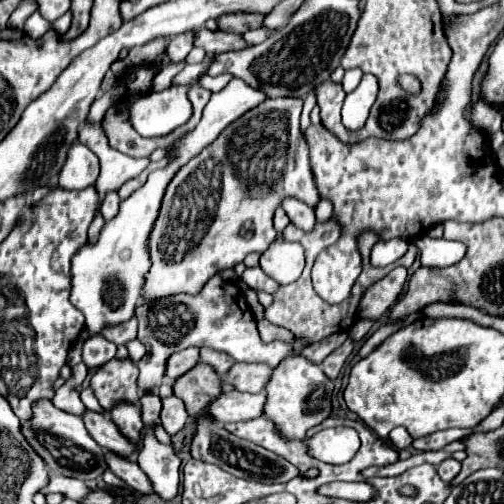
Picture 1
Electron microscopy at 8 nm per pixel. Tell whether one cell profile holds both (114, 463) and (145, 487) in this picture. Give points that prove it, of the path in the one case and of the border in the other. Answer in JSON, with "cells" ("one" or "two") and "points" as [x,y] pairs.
{"cells":"one","points":[[141,480]]}

